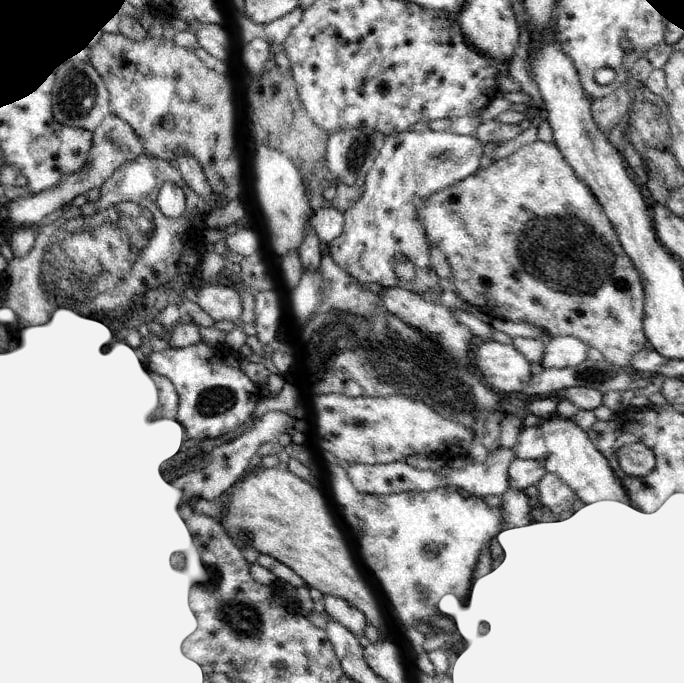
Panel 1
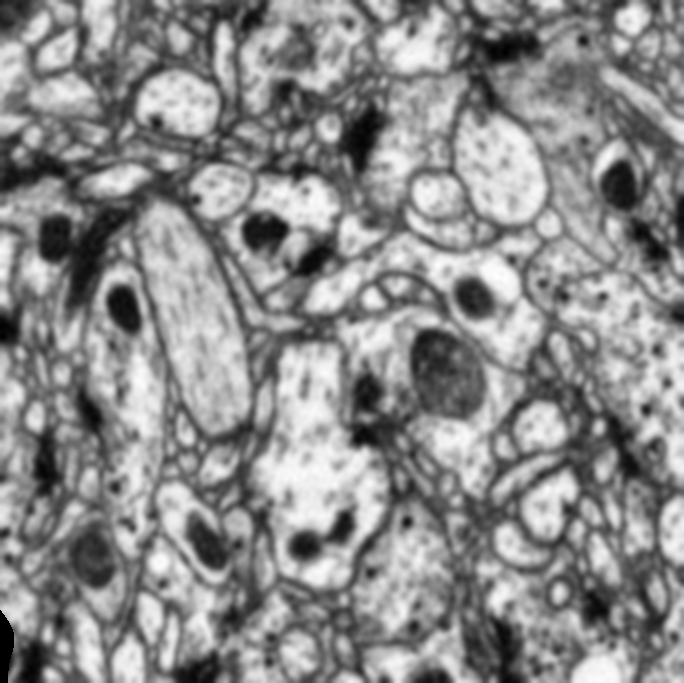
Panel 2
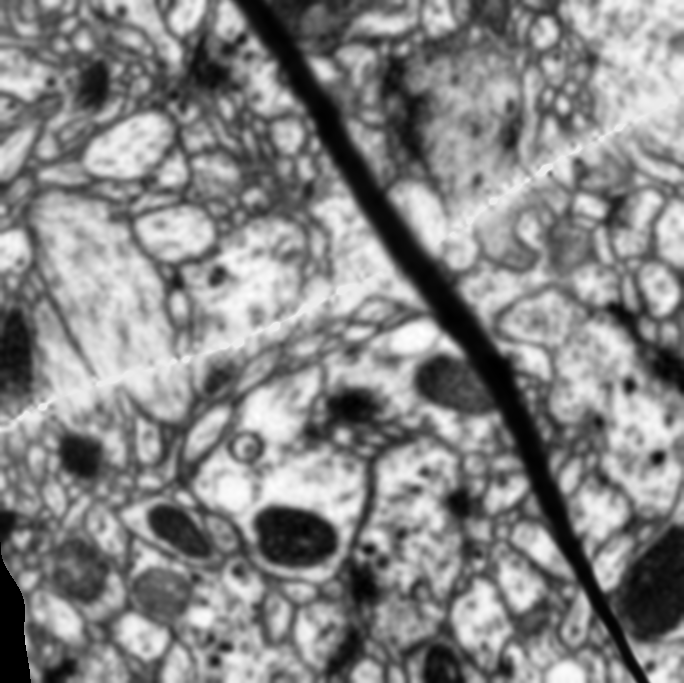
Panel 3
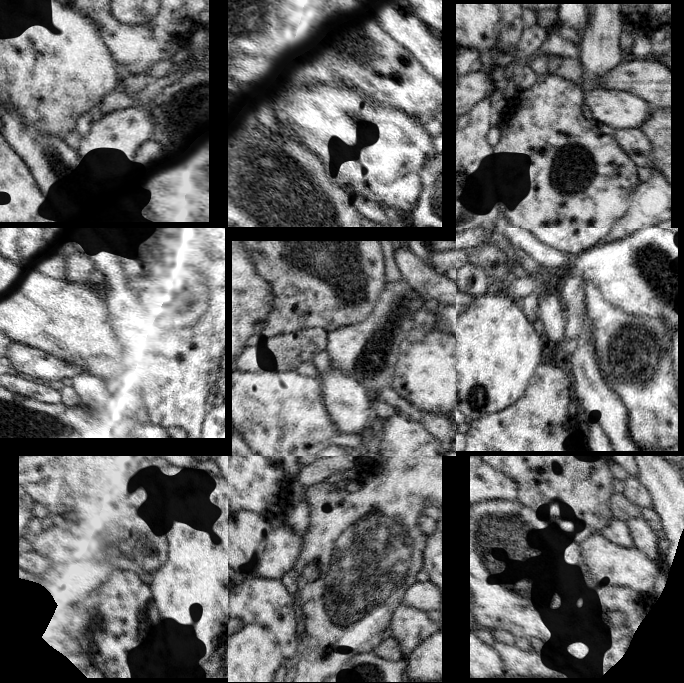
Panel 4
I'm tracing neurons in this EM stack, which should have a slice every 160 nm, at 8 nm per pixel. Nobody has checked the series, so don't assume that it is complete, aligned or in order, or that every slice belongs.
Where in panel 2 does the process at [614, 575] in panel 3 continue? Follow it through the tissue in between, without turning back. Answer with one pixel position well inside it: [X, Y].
[680, 525]

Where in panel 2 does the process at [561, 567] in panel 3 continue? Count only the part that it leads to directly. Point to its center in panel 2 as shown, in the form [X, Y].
[509, 539]

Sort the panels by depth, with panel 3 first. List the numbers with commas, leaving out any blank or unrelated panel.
3, 2, 1, 4

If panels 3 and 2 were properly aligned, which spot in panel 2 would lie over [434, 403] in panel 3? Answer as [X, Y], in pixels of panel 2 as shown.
[427, 393]

